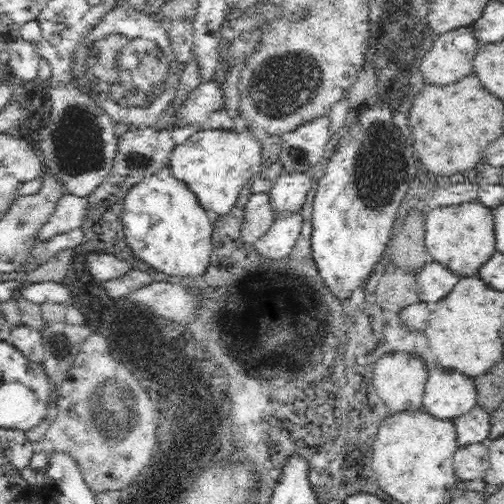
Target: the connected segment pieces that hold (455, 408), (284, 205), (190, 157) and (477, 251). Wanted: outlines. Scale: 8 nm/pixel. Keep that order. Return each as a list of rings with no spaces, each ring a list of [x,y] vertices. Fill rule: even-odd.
[[[432,365],[427,371],[422,410],[436,420],[454,421],[477,405],[474,381]]]
[[[282,173],[267,192],[272,217],[300,215],[313,178],[306,173]]]
[[[230,128],[199,130],[182,144],[176,144],[168,163],[173,175],[196,193],[205,210],[213,210],[218,215],[226,214],[237,201],[242,186],[265,168],[260,141],[250,128],[243,132]]]
[[[460,204],[434,208],[426,214],[425,249],[430,260],[443,264],[460,278],[474,277],[479,268],[490,260],[496,251],[494,248],[494,218],[491,209],[482,204]]]

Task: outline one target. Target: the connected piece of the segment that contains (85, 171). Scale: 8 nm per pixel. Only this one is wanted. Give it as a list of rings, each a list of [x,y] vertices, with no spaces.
[[[74,84],[54,86],[52,95],[52,118],[50,126],[42,130],[42,142],[40,142],[39,154],[44,159],[46,169],[59,176],[65,184],[66,193],[85,197],[90,194],[98,184],[104,182],[104,178],[111,174],[112,162],[117,154],[117,138],[115,126],[104,110],[93,104]]]

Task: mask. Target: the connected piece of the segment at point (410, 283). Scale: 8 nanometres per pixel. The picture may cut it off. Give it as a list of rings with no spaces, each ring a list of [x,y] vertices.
[[[392,267],[382,269],[382,279],[375,290],[376,304],[381,310],[392,310],[396,315],[408,305],[421,302],[416,289],[415,275]]]

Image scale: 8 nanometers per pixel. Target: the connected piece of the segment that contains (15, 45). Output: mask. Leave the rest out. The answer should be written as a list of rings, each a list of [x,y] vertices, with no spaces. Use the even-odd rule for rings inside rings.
[[[20,36],[9,39],[9,55],[7,70],[18,80],[25,82],[38,78],[38,61],[41,56],[35,44],[26,42]]]

